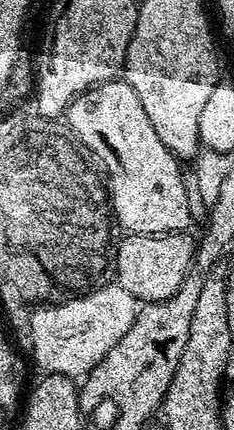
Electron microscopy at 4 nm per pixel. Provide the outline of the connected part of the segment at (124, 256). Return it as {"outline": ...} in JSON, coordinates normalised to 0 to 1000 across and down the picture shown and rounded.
{"outline":[[[774,540],[731,544],[577,544],[534,549],[491,581],[491,656],[496,663],[526,667],[543,679],[560,679],[560,688],[585,695],[590,705],[692,702],[714,698],[731,686],[756,679],[765,660],[782,660],[782,651],[808,640],[825,614],[825,595],[833,588],[829,565],[791,556],[795,547]]]}

